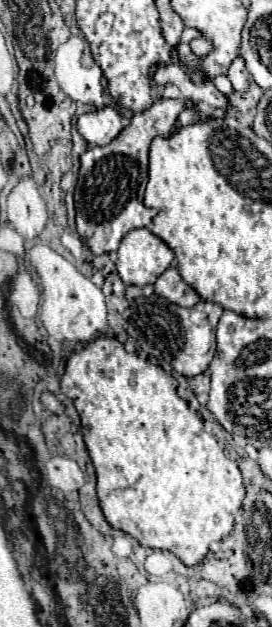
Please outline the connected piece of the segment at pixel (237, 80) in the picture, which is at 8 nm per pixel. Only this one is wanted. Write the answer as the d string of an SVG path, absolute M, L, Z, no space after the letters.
M238 57L238 59L230 65L228 79L230 79L230 83L232 83L232 87L234 87L236 91L246 91L246 89L248 89L252 77L250 77L250 73L246 73L246 65L244 65L242 57Z

